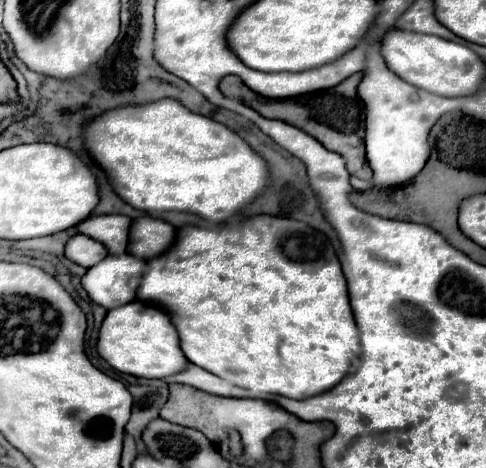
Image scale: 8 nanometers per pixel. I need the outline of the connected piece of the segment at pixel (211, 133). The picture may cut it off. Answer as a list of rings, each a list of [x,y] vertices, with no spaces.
[[[158,100],[146,106],[116,108],[88,126],[88,152],[108,174],[114,192],[144,212],[190,212],[206,222],[226,224],[228,218],[252,204],[270,182],[270,168],[254,148],[224,124],[194,114],[176,100]]]

